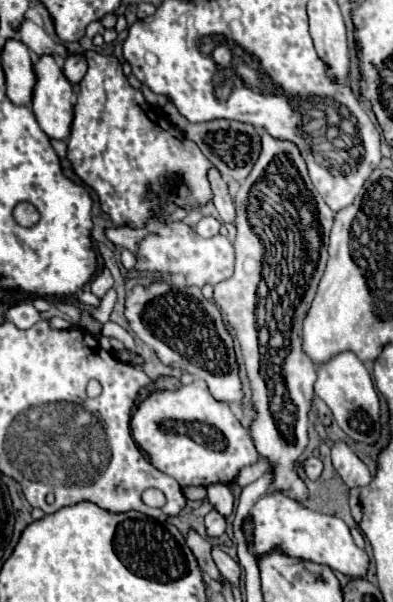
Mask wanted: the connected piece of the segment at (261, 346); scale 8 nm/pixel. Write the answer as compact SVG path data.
M239 205L235 227L235 273L227 281L215 285L213 301L227 317L227 327L235 329L237 333L255 409L255 419L251 421L249 433L259 457L267 459L273 471L271 487L305 505L309 499L309 491L305 481L297 475L297 461L309 445L309 411L317 369L301 347L301 333L303 321L309 313L317 283L323 275L327 261L319 257L319 265L315 265L315 273L311 273L311 285L307 285L307 293L303 293L303 301L299 301L299 309L295 309L295 325L291 325L291 337L287 337L287 341L259 341L259 329L255 329L255 285L259 285L259 261L263 261L263 245L259 245L259 237L251 233L251 225L243 221L243 205Z

